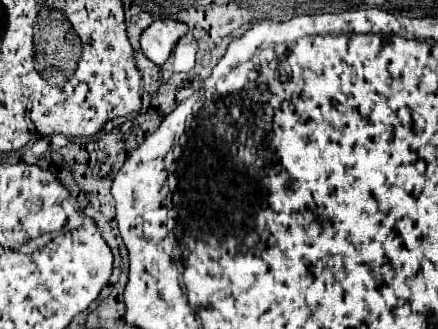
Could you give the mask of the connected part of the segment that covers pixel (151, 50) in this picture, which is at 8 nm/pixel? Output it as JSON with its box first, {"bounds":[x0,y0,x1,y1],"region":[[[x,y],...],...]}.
{"bounds":[141,21,187,65],"region":[[[155,21],[141,33],[141,49],[155,63],[165,65],[177,41],[187,33],[187,25],[179,21]]]}

